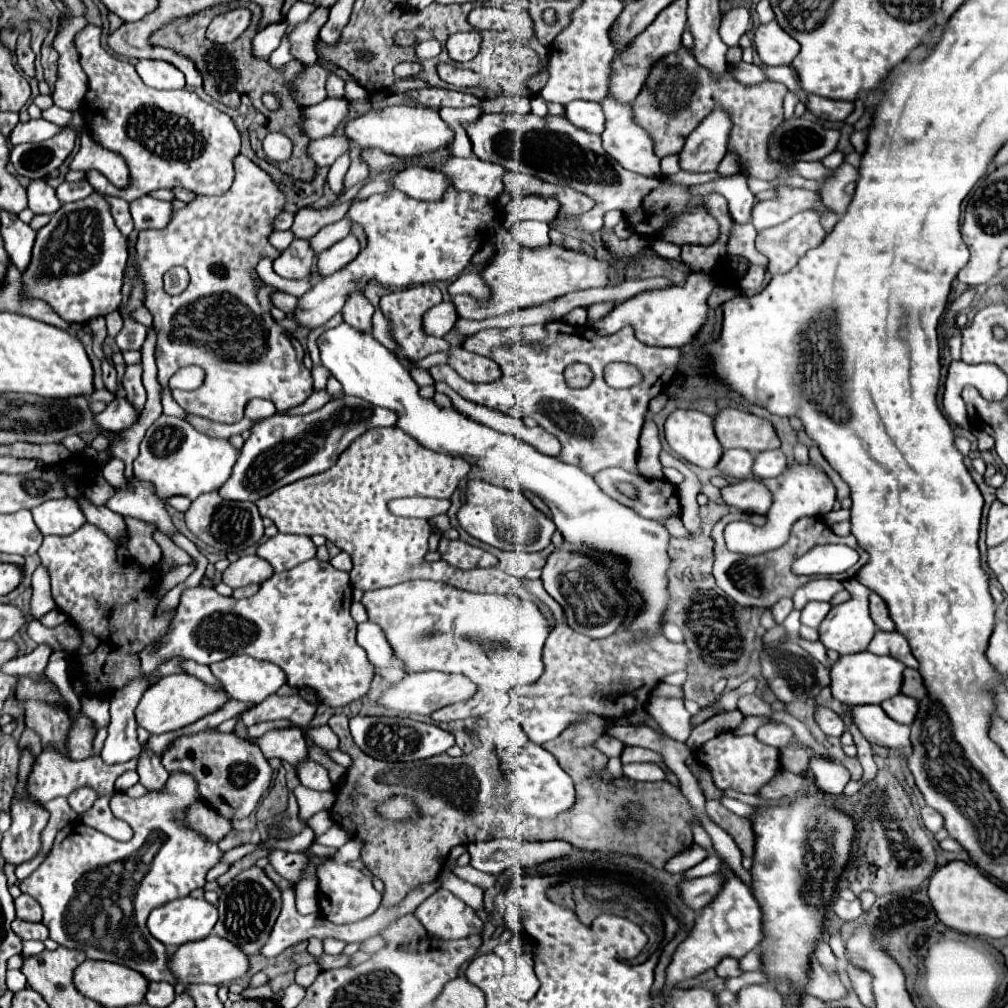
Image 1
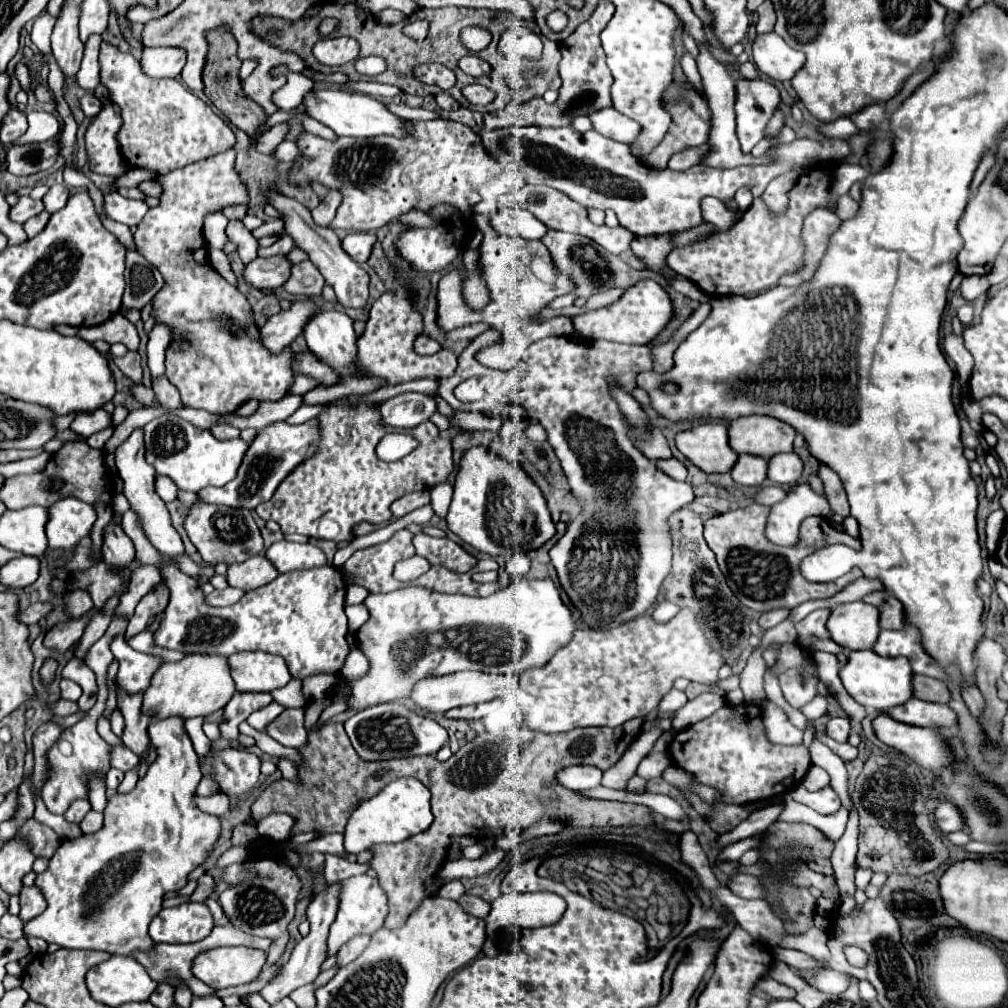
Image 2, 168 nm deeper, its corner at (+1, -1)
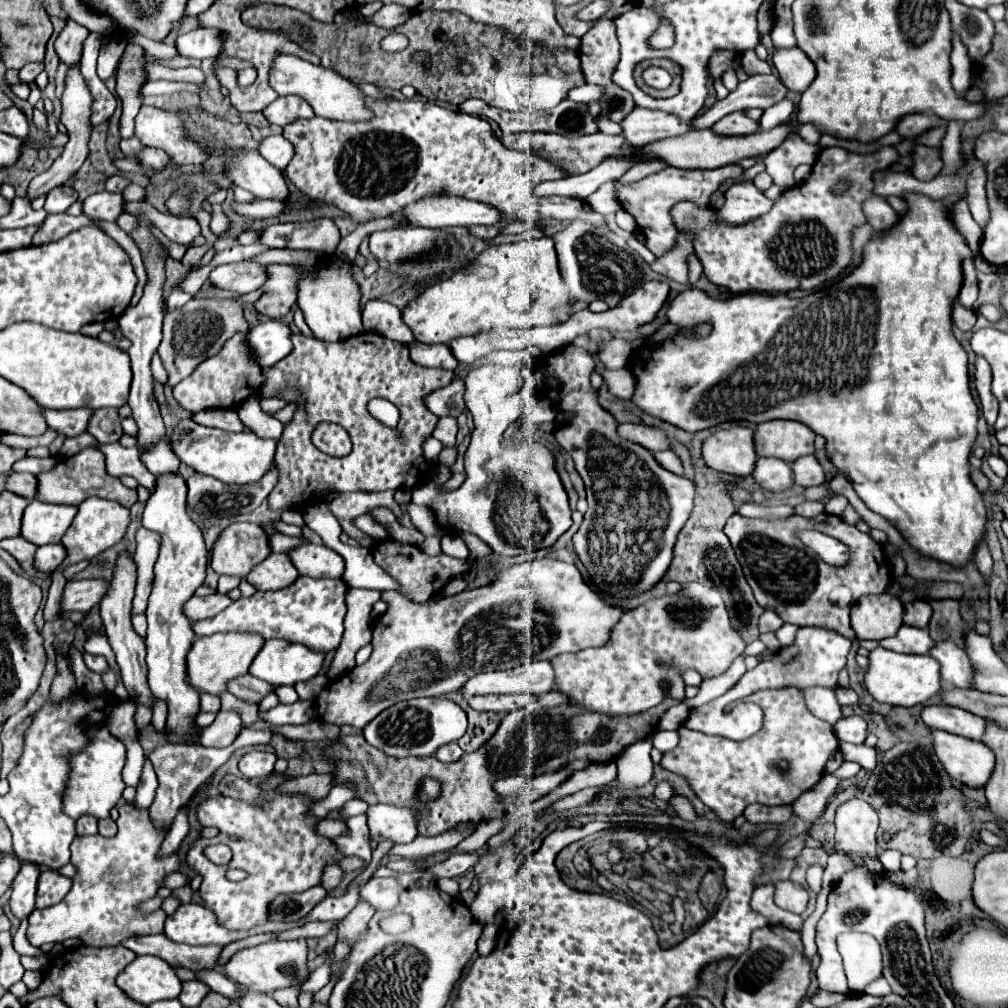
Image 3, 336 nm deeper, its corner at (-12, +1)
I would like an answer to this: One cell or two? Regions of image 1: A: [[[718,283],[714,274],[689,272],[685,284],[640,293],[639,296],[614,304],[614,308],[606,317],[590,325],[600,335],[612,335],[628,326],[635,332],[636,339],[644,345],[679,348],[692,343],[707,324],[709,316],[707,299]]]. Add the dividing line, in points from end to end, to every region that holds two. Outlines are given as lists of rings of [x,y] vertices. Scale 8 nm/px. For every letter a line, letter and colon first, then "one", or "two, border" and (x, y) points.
A: one

